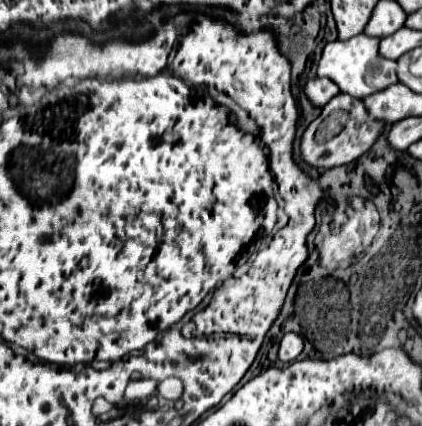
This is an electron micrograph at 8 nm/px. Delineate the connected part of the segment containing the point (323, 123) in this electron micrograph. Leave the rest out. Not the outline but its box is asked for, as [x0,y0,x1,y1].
[301,94,385,172]

